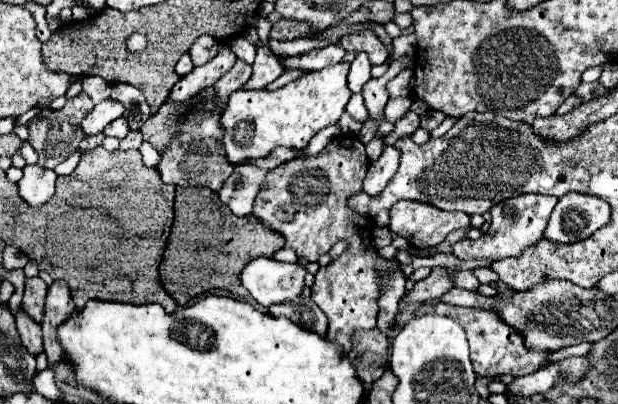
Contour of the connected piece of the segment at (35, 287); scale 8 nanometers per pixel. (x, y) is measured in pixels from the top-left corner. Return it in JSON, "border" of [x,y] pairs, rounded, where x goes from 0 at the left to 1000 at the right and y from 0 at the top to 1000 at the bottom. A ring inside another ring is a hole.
{"border":[[[47,688],[40,698],[37,772],[44,772],[44,782],[50,782],[57,797],[70,792],[73,733],[76,733],[76,703],[66,688]]]}

